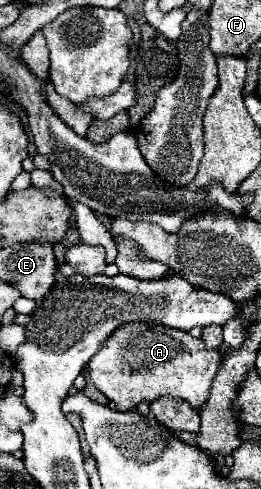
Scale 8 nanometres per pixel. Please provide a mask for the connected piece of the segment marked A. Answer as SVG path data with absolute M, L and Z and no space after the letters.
M126 324L118 328L100 352L88 362L90 380L106 394L118 410L132 410L142 400L152 402L160 396L174 396L188 400L192 408L202 408L206 396L210 396L212 380L222 364L220 350L208 350L202 338L194 338L184 330L158 326L158 324Z

